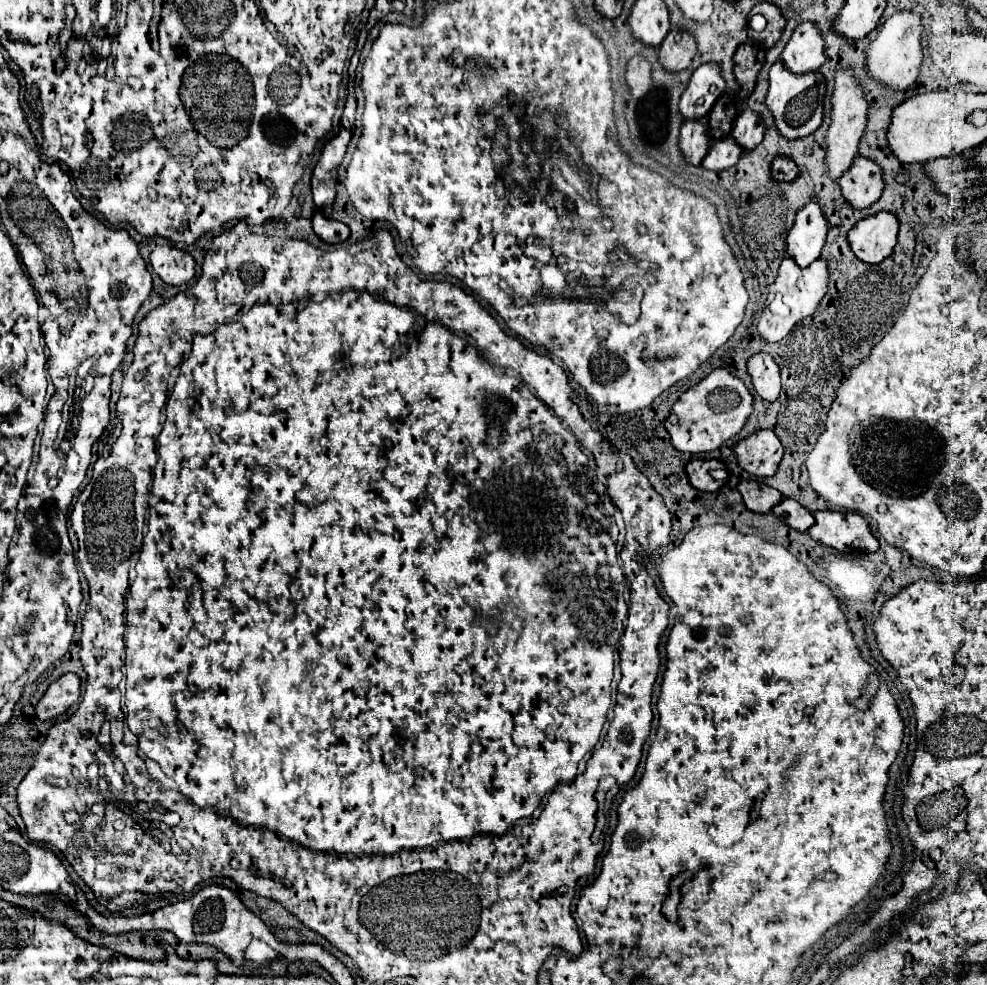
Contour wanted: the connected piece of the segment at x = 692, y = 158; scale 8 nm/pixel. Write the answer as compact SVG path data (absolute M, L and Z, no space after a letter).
M684 120L680 130L680 150L690 164L700 164L710 150L710 130L704 120Z

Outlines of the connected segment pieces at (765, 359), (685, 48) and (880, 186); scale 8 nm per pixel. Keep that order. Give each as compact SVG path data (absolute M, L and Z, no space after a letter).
M754 354L748 360L748 374L752 376L752 384L756 392L768 400L774 402L780 394L780 368L776 360L770 354Z
M676 28L670 30L670 34L660 44L660 62L666 70L684 70L688 64L692 64L694 56L698 52L696 38L686 32L682 40L676 40Z
M856 156L852 166L838 178L838 184L854 208L868 208L884 192L884 172L874 160Z

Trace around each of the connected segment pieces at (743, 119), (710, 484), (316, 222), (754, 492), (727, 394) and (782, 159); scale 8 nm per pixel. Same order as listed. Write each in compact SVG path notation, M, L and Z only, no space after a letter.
M744 110L734 122L732 136L744 150L752 150L764 140L764 132L766 132L766 124L762 122L760 114L754 110Z
M692 460L692 462L688 462L686 474L688 474L690 484L702 492L720 490L724 482L718 482L710 476L710 470L714 470L714 468L724 468L724 462L720 462L720 460Z
M316 212L312 218L312 226L314 232L328 244L338 244L338 242L346 242L350 236L350 228L338 220L326 218L324 214Z
M744 480L738 484L738 490L744 498L746 508L752 512L760 512L760 514L770 512L782 500L782 496L780 496L780 492L776 492L776 488L764 484L760 480Z
M716 368L680 396L680 400L672 406L672 414L666 420L666 430L676 450L690 454L710 452L720 448L726 440L734 438L744 428L752 412L754 396L746 388L746 384L732 372L728 372L728 368Z
M778 156L772 162L772 176L774 176L774 180L786 180L786 182L790 182L790 180L798 178L798 174L800 174L800 168L788 156Z

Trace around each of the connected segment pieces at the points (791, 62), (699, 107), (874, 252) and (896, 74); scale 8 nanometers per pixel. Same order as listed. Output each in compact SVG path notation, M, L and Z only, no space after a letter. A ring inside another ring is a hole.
M802 22L794 30L780 60L796 74L818 70L826 62L824 38L816 22Z
M706 62L690 78L688 88L680 100L680 112L684 118L704 118L712 110L714 102L724 94L726 80L722 70L714 62ZM702 100L702 104L698 104Z
M882 210L874 216L860 220L852 228L852 232L848 232L850 248L860 260L868 264L878 264L892 254L896 246L898 228L900 220L888 210Z
M898 10L896 14L892 14L882 30L878 32L878 36L874 38L874 42L868 48L868 70L884 84L898 88L898 90L906 90L908 86L912 86L918 78L920 72L920 64L924 60L924 52L922 52L922 36L924 36L924 18L922 14L914 12L914 10Z

